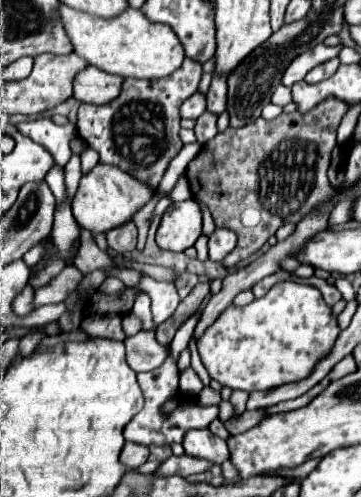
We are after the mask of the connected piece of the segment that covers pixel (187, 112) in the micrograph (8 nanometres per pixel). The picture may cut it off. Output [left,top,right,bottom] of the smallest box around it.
[181,93,205,119]

